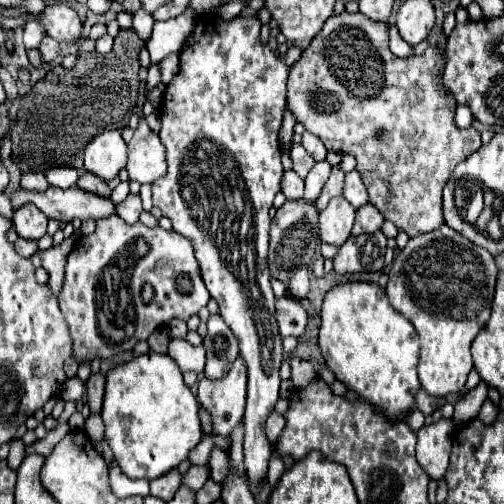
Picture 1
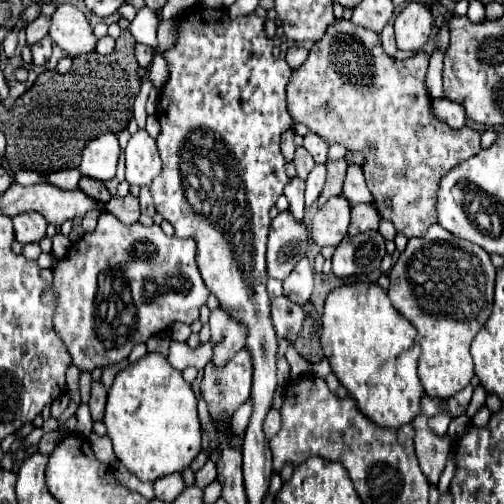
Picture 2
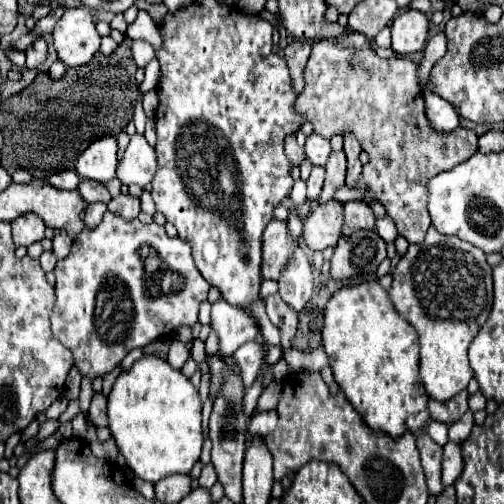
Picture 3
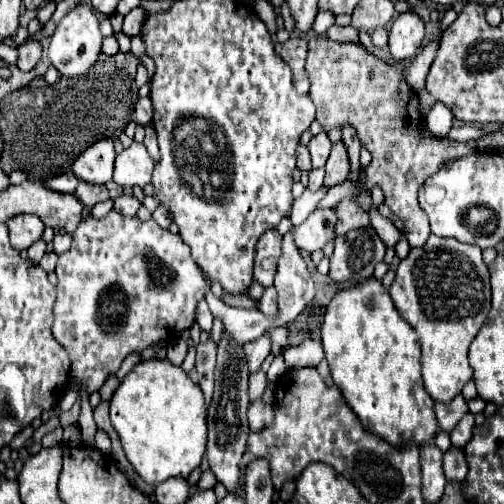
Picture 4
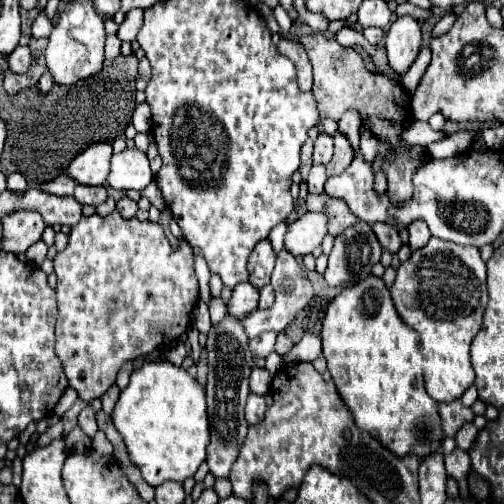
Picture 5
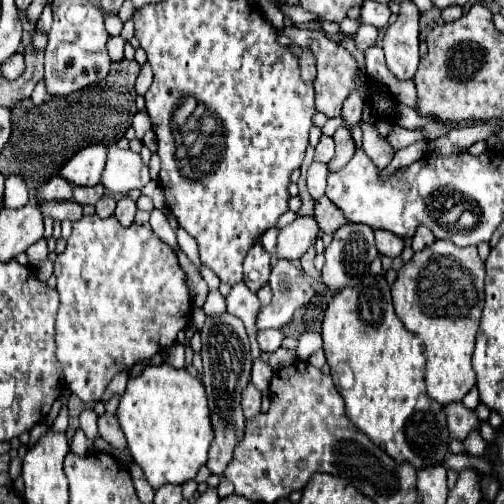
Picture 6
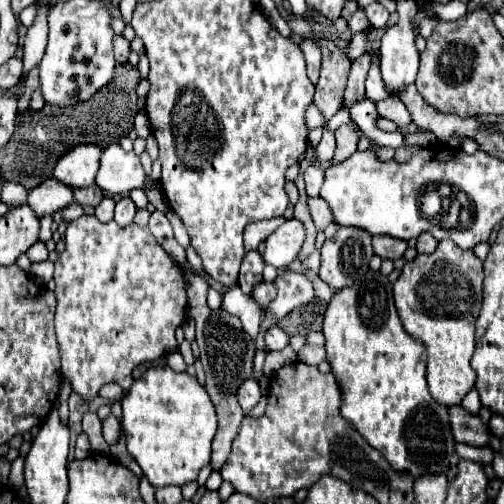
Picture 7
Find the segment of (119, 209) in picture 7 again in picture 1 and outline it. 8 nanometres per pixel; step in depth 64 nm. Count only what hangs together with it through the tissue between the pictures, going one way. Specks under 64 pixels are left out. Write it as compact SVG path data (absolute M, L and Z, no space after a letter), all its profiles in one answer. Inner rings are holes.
M128 194L128 198L120 204L116 204L116 214L120 214L120 218L128 224L134 224L138 222L138 216L142 212L142 202L140 202L140 196L134 196L134 194Z

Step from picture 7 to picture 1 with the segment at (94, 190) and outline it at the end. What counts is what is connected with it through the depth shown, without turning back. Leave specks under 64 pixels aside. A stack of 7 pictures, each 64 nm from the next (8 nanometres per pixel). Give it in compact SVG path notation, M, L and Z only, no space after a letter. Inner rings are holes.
M84 172L78 178L78 188L86 190L86 192L92 192L96 196L102 196L102 198L110 198L110 192L112 192L104 180L100 180L98 176L94 176L90 172Z

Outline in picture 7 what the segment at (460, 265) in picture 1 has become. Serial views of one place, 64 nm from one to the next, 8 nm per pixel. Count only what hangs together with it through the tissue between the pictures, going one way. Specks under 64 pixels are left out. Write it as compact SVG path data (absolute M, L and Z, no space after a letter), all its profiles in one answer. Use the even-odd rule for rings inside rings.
M442 240L434 254L418 254L412 262L408 262L402 276L394 282L394 300L402 326L410 336L424 342L428 350L428 388L432 398L444 406L460 404L476 382L476 372L470 366L470 358L474 352L474 324L482 304L482 278L482 260L478 260L472 250L460 250L452 240Z

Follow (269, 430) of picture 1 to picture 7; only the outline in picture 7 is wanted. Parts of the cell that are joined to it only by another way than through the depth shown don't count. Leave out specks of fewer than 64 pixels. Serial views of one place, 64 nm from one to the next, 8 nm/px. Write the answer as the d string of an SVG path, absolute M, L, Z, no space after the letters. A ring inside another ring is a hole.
M254 378L244 380L244 384L240 384L240 388L236 392L236 398L240 400L242 410L248 412L250 408L254 408L258 404L258 400L260 400L260 386L258 386L258 382Z

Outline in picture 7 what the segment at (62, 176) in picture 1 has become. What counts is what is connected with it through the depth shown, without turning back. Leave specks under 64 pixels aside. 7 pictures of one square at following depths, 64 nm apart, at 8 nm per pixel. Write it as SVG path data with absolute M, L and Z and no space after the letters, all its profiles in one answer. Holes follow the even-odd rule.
M48 178L48 180L44 180L44 184L40 184L28 192L26 204L32 208L32 212L36 212L36 216L42 218L46 214L64 210L66 206L70 206L72 200L74 198L72 198L70 186L58 182L56 178Z

